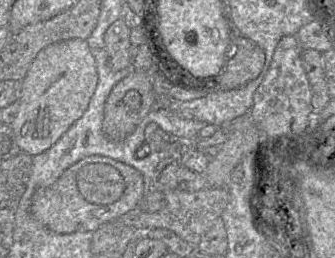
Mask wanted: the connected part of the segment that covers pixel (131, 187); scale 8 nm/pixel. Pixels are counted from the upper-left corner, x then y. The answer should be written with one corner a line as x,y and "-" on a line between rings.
92,155
67,168
51,186
38,188
31,199
30,214
40,224
57,234
94,233
102,225
117,220
137,207
146,193
147,185
140,171
112,158

